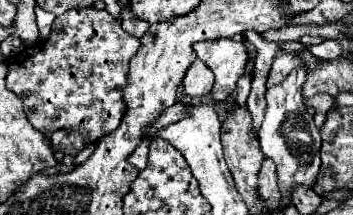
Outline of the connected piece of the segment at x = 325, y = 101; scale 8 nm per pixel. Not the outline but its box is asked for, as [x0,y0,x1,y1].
[304,94,335,128]

